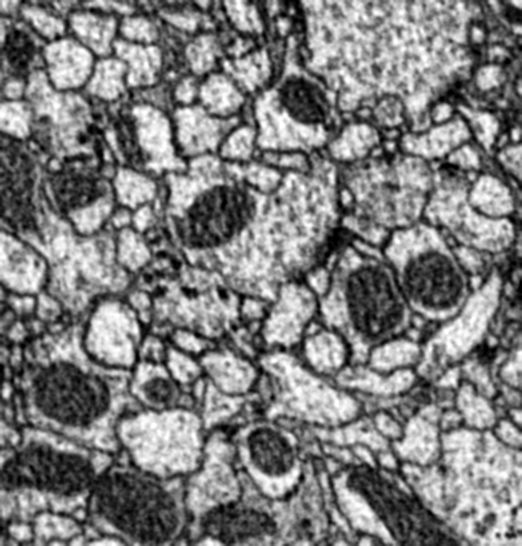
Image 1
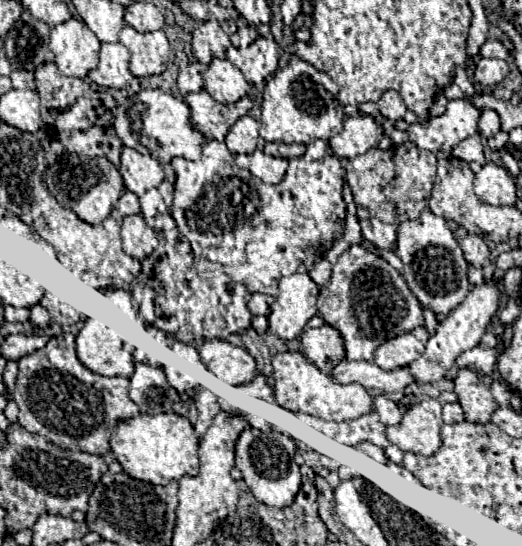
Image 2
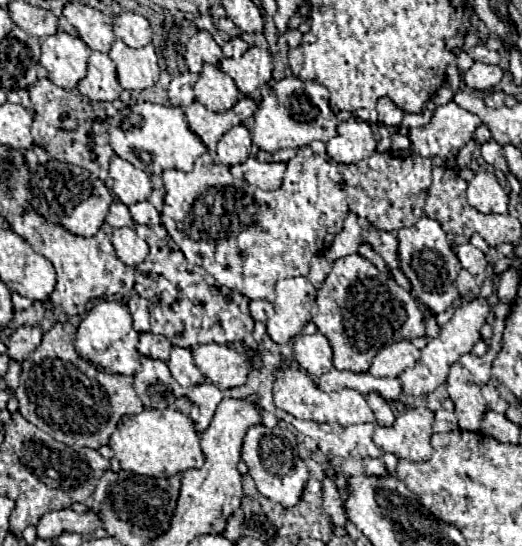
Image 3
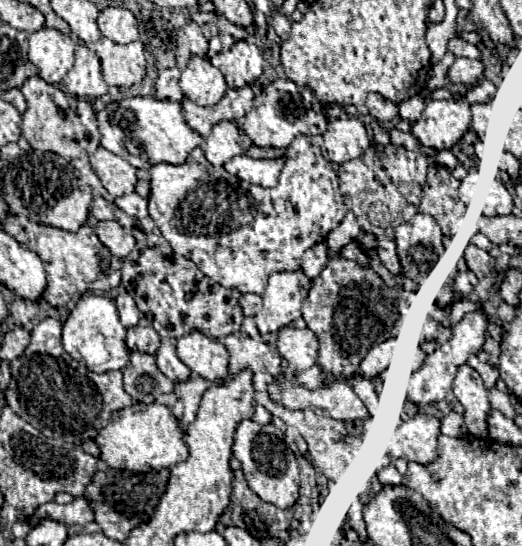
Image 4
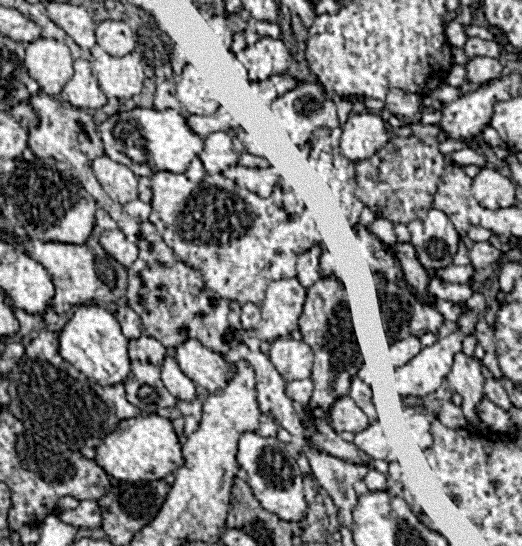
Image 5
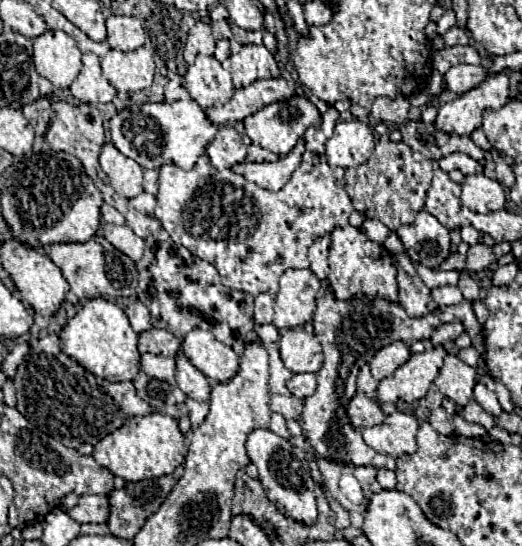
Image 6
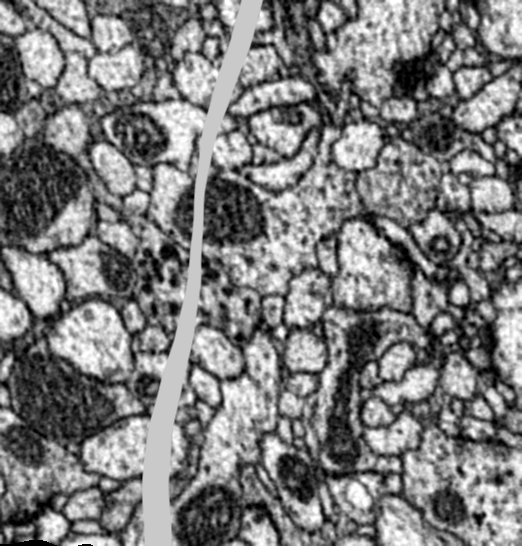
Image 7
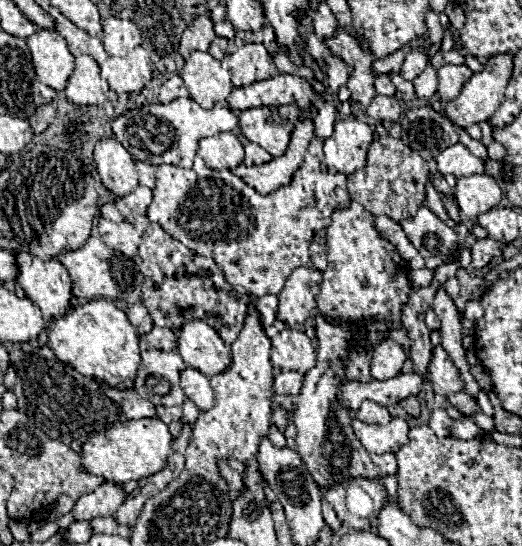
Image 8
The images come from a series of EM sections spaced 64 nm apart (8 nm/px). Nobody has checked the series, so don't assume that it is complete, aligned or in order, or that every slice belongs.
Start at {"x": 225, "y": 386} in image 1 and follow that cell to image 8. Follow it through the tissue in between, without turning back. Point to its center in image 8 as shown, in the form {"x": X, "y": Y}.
{"x": 201, "y": 347}

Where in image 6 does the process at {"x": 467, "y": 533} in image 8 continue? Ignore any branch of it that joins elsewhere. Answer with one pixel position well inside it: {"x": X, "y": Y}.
{"x": 483, "y": 492}

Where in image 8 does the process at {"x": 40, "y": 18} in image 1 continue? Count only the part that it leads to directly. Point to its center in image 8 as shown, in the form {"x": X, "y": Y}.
{"x": 12, "y": 20}

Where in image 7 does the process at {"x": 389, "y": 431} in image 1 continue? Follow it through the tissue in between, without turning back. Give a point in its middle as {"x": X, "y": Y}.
{"x": 369, "y": 376}

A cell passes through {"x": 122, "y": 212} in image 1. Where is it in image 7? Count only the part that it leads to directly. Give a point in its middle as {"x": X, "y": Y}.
{"x": 103, "y": 211}

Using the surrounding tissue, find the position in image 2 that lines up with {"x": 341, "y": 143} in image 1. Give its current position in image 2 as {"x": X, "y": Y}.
{"x": 344, "y": 138}

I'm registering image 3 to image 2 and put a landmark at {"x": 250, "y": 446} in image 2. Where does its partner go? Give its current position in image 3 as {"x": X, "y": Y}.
{"x": 254, "y": 440}

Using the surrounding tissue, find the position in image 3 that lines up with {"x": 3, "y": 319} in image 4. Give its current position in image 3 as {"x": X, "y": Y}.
{"x": 12, "y": 323}

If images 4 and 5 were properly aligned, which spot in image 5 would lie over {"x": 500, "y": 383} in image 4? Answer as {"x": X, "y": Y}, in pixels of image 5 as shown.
{"x": 497, "y": 375}

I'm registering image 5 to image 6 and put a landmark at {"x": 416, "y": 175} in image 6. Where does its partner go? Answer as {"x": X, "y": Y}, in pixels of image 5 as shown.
{"x": 426, "y": 169}

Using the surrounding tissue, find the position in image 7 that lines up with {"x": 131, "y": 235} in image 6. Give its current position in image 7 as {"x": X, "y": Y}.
{"x": 127, "y": 235}

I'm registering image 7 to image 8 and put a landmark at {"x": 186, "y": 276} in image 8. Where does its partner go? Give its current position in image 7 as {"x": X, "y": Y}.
{"x": 181, "y": 275}

